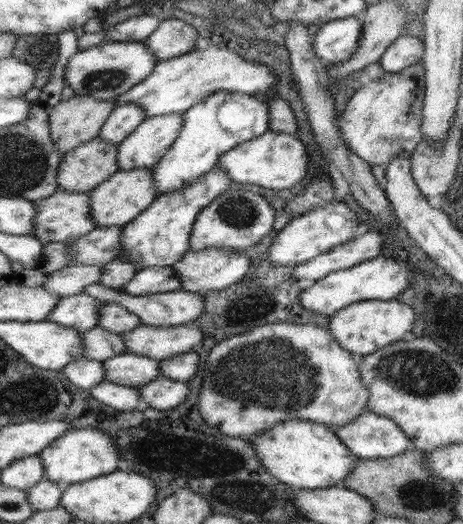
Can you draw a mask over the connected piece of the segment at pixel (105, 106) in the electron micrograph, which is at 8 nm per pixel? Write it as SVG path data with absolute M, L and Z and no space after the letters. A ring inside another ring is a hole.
M74 96L51 107L48 117L50 136L58 154L64 155L81 143L98 138L114 105L114 100Z

